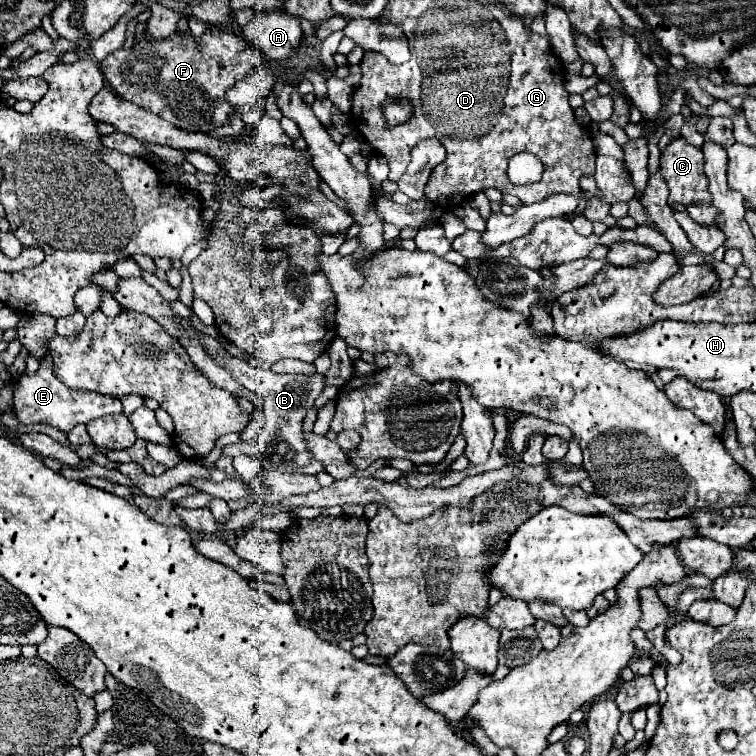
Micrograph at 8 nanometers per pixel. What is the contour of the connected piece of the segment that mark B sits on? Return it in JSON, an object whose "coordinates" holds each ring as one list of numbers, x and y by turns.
{"coordinates":[[222,358,216,360,220,366,232,372,232,376,250,392,256,392,264,400,264,414,266,422,256,440,250,442,238,442,224,448,224,454,228,456,252,456,260,462,262,470,280,470,280,472,300,472,310,462,310,450,306,448,306,440,302,436,302,420,308,412,308,408,314,406,314,400,324,392,326,388,326,376,314,374,314,376,298,376,298,374,276,374,272,370,254,368,242,358]]}

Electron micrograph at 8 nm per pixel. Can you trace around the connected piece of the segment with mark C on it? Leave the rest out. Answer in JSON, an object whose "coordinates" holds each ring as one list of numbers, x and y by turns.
{"coordinates":[[682,136,674,138,660,156,660,174,668,184,668,204,710,206,708,180,704,174,704,152,688,144]]}

